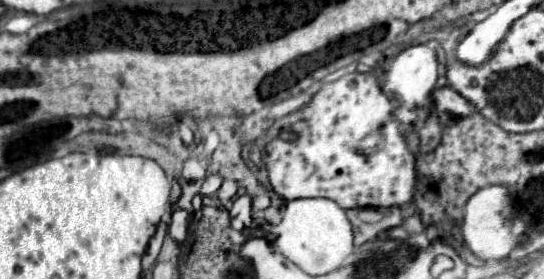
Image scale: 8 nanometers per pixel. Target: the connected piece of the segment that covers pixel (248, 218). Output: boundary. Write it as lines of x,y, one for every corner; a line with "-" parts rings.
243,194
233,202
229,214
231,214
231,226
235,230
245,230
251,226
251,222
253,222
251,204
253,204
253,196
249,196
249,194

